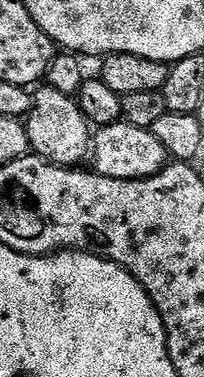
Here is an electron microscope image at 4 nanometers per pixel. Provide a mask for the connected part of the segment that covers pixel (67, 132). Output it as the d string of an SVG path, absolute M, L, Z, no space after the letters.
M47 84L41 85L32 94L32 111L26 116L26 125L28 144L35 157L69 168L79 167L83 163L80 161L89 157L94 130L73 95L58 92L58 88Z

